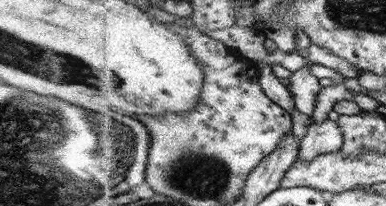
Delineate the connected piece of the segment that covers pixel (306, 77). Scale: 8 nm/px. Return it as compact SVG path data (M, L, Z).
M308 62L301 70L292 72L289 77L289 87L297 108L307 112L317 108L319 95L324 89L321 80L309 69L312 64Z

